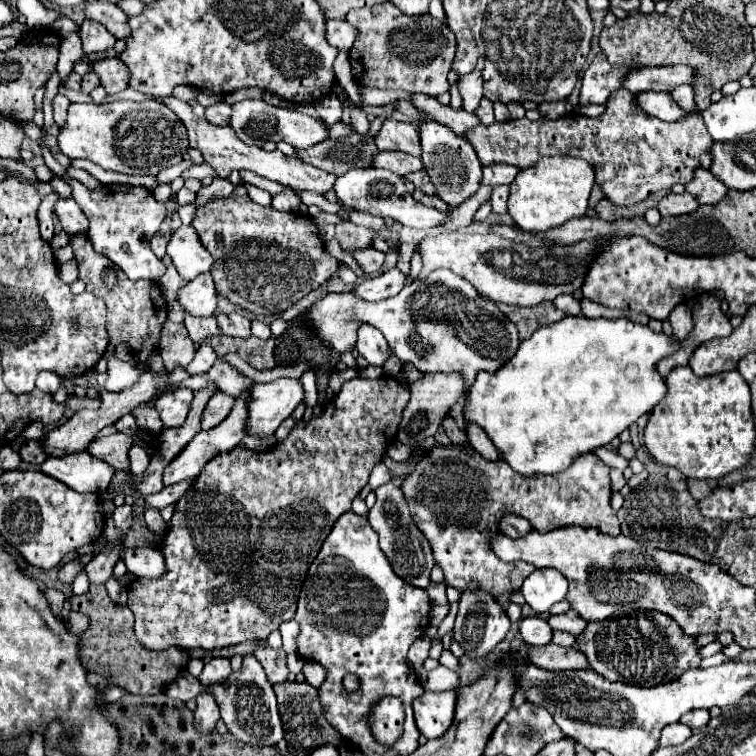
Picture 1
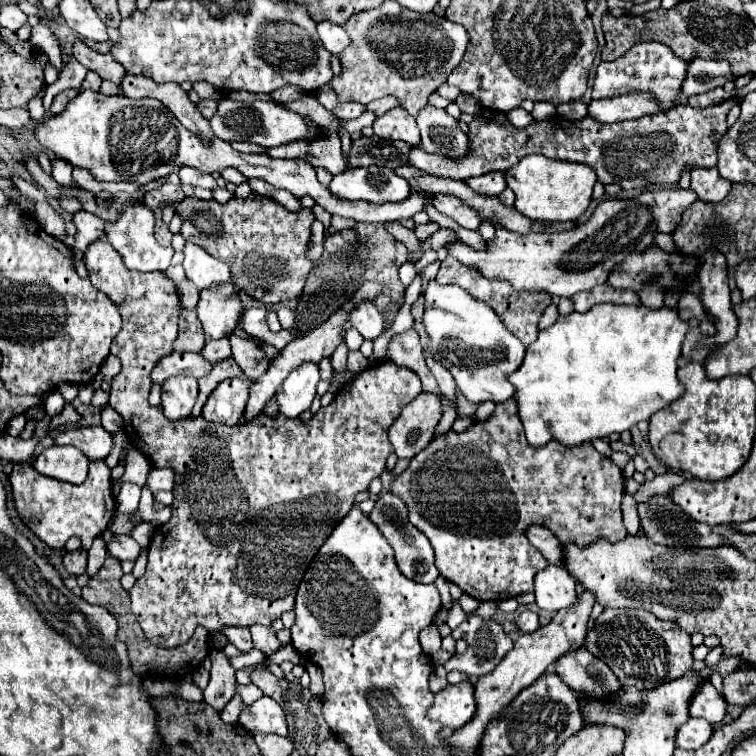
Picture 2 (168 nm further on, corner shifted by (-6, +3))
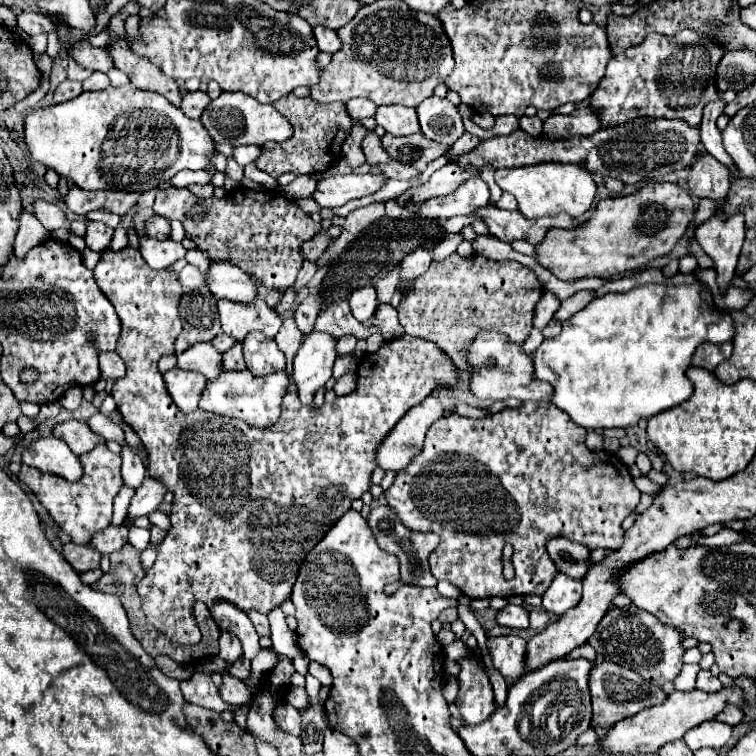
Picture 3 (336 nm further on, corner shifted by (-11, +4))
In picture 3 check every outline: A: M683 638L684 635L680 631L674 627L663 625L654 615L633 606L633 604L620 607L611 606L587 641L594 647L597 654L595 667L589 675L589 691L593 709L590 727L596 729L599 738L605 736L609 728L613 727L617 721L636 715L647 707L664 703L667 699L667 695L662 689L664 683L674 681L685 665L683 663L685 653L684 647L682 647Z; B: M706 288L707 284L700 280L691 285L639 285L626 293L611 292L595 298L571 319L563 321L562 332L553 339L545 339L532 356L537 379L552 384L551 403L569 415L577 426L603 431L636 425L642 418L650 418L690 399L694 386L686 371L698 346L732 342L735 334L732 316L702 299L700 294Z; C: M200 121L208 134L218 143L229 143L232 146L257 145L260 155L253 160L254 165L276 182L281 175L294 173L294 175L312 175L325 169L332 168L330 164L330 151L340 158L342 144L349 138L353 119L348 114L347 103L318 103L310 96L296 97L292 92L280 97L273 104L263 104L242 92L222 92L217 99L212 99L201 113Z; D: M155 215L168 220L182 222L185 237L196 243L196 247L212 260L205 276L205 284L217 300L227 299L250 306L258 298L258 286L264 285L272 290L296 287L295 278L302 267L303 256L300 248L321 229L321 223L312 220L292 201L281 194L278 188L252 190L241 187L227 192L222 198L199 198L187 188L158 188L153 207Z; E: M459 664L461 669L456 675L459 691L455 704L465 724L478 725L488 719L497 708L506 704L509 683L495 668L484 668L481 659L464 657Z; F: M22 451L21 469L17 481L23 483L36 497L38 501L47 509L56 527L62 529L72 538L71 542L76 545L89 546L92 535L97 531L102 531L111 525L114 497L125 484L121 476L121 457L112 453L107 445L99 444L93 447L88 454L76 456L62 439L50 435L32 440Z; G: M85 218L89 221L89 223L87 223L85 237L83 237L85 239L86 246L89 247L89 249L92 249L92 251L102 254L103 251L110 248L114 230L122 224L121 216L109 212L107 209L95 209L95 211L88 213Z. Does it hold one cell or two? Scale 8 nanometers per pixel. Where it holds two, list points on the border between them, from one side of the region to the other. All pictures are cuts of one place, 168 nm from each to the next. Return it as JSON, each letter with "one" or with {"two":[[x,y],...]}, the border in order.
{"A":{"two":[[596,663],[607,660],[626,666],[661,687]]},"B":"one","C":{"two":[[273,104],[291,124],[292,132],[288,138],[280,142],[266,141],[259,146]]},"D":{"two":[[212,260],[226,260],[239,266],[258,284]]},"E":{"two":[[485,668],[492,688],[497,707]]},"F":{"two":[[79,456],[81,474],[75,481],[22,464]]},"G":{"two":[[89,221],[101,221],[114,229]]}}

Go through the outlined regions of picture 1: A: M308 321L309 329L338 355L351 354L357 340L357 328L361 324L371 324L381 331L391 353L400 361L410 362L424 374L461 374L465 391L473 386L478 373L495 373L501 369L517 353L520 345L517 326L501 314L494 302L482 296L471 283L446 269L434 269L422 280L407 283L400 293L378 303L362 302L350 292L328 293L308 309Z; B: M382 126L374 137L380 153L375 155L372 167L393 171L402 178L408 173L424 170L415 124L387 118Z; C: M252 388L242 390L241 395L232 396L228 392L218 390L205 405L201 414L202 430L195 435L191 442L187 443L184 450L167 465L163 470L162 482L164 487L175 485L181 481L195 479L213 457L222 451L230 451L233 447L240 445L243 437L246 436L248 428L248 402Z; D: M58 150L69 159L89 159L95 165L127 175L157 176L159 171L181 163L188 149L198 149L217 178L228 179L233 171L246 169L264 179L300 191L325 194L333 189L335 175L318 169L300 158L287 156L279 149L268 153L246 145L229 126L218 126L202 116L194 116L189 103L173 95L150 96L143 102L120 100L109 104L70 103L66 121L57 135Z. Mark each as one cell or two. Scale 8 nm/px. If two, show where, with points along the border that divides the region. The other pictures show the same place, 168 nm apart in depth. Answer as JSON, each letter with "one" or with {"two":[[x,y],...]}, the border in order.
{"A":"one","B":{"two":[[380,152],[382,150],[400,150],[420,158]]},"C":{"two":[[235,397],[229,413],[211,428],[202,430]]},"D":{"two":[[149,98],[158,99],[177,117],[184,127],[187,142],[190,146]]}}

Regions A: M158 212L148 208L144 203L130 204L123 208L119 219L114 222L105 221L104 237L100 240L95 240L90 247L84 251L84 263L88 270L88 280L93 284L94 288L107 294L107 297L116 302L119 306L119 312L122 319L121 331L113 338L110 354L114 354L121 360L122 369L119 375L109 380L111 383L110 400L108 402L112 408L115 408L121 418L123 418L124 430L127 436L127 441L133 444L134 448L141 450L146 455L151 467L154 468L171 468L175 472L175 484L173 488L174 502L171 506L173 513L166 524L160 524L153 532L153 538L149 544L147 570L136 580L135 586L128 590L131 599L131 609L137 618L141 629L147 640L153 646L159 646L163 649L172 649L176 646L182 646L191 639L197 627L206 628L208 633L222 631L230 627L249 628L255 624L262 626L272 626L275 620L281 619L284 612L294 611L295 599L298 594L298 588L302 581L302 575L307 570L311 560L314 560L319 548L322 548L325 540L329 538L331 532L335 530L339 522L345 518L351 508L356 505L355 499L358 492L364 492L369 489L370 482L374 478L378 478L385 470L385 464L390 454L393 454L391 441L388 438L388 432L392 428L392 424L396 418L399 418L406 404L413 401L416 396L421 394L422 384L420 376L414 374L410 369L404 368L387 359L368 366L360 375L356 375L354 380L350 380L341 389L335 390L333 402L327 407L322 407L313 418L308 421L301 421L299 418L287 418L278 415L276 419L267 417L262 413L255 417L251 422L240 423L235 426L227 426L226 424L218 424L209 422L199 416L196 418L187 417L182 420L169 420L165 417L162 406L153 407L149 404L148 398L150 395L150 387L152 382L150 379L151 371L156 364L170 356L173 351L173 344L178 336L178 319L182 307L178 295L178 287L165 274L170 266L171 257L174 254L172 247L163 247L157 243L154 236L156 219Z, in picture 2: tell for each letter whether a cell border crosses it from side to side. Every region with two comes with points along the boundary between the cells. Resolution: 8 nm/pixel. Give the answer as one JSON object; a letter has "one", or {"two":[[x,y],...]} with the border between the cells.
{"A":{"two":[[103,237],[129,269],[143,272],[156,270],[164,273]]}}

